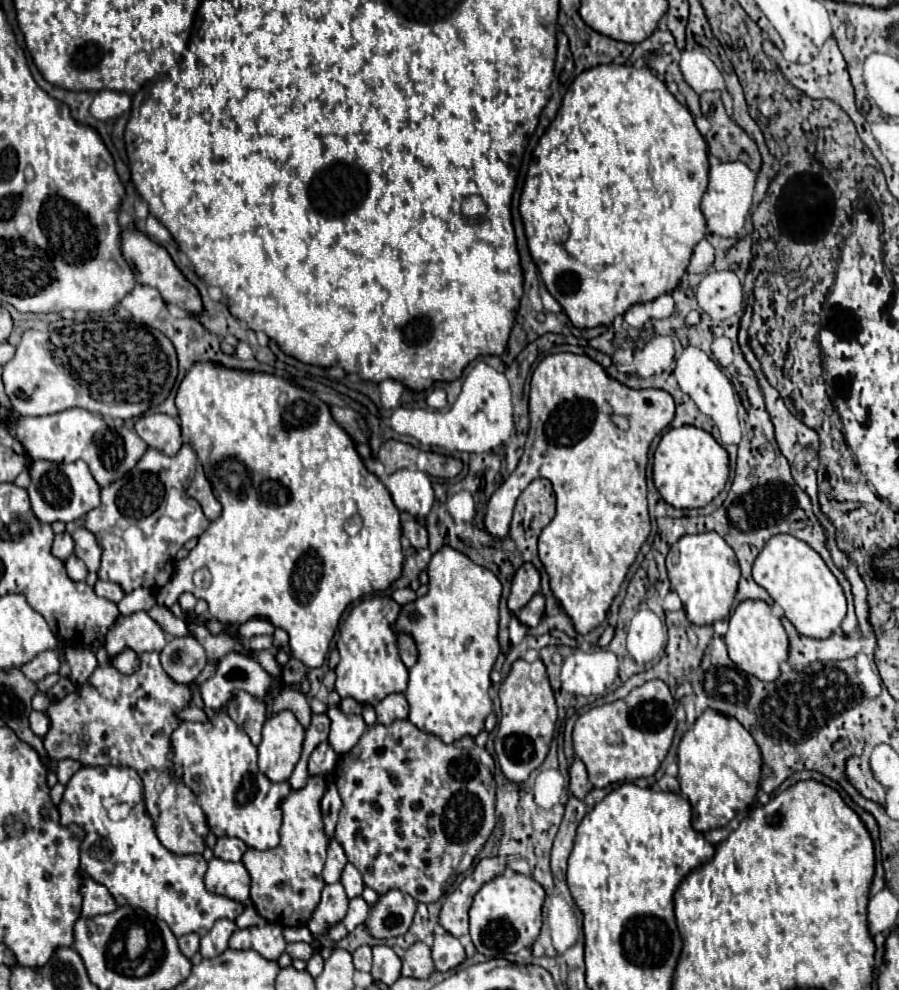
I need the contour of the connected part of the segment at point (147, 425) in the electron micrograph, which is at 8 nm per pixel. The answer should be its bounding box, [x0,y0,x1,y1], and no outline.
[134,413,182,455]

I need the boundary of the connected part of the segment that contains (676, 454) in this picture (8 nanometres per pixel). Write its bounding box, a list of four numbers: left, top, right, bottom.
[652,427,728,509]

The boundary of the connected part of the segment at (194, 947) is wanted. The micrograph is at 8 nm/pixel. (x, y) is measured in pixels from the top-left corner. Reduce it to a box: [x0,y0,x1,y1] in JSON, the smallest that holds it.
[178,933,200,959]

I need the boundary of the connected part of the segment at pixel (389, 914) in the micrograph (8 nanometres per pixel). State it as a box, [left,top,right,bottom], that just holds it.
[366,891,416,939]

